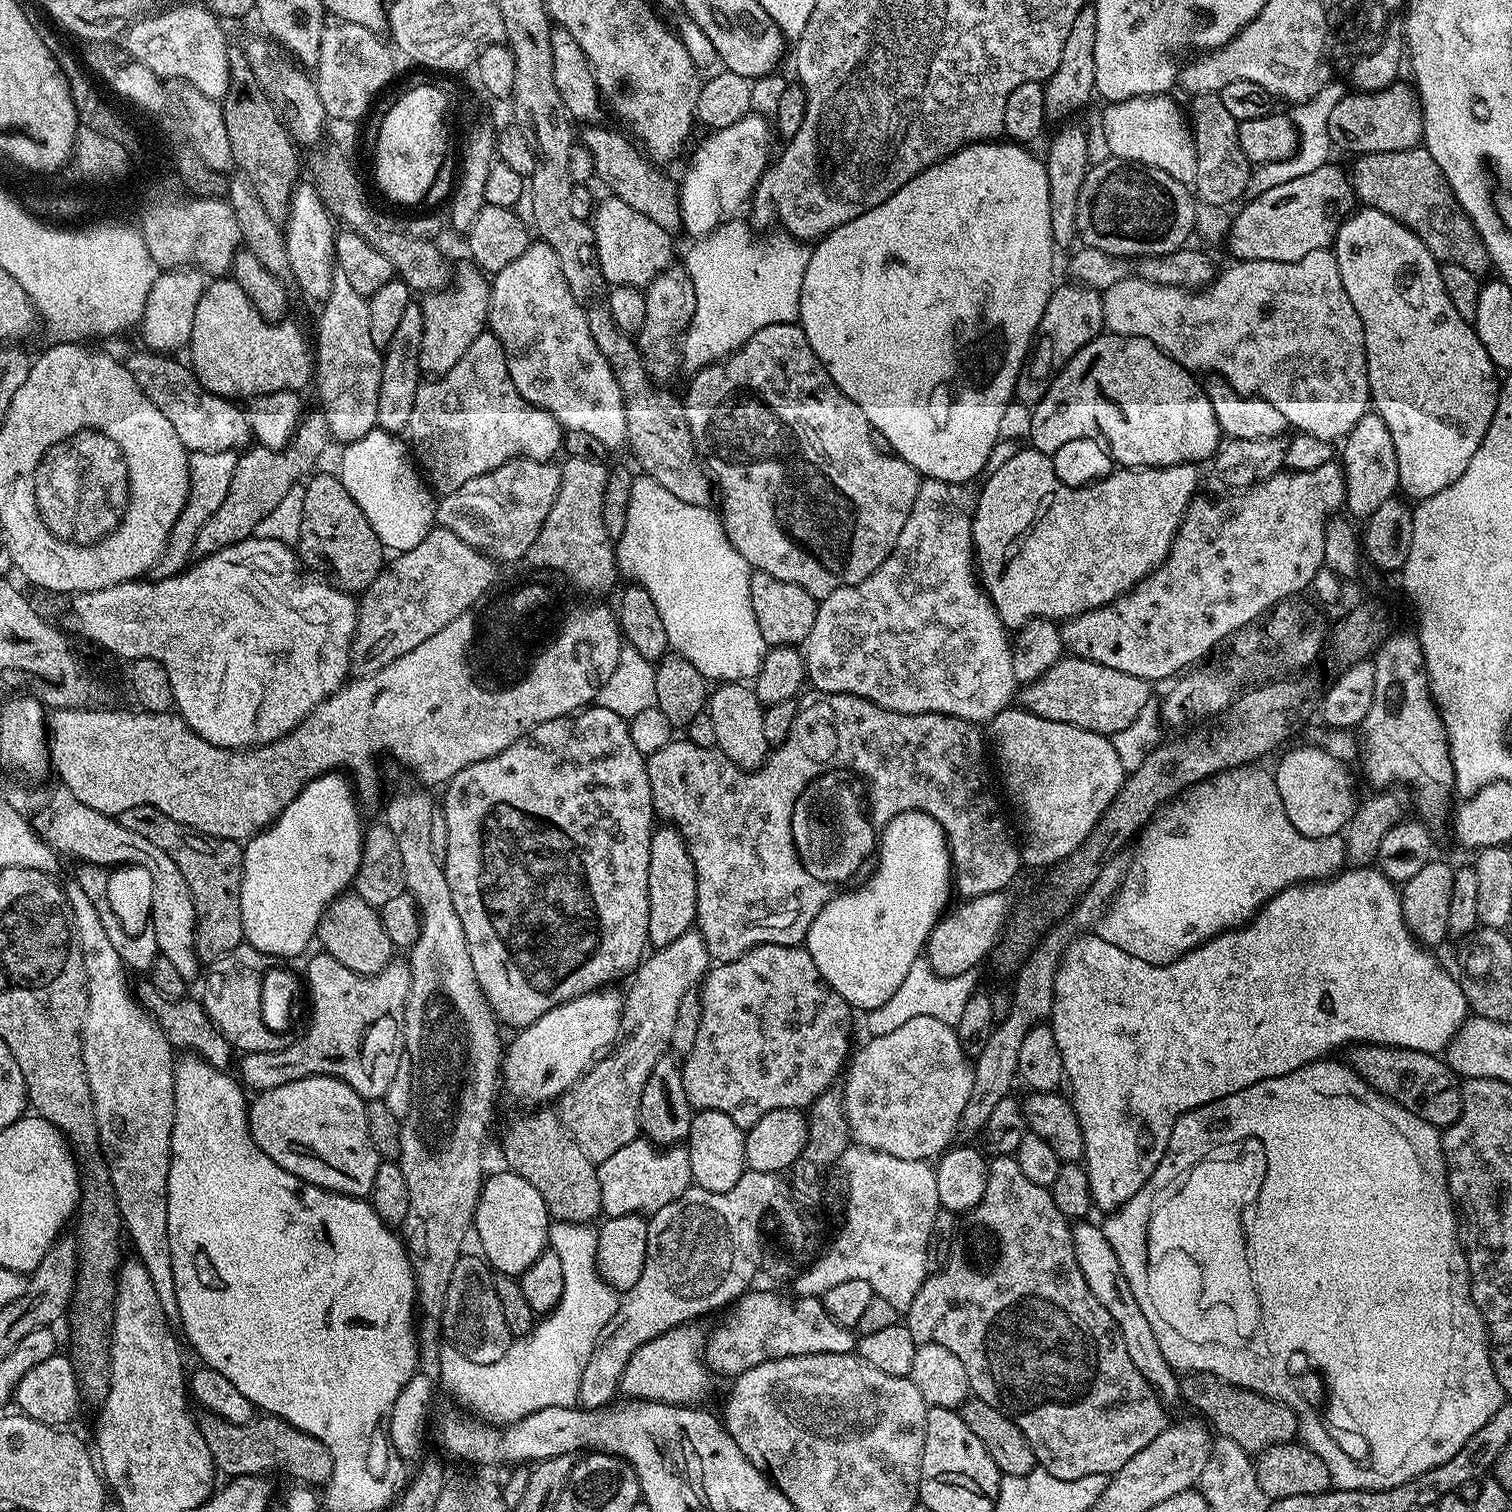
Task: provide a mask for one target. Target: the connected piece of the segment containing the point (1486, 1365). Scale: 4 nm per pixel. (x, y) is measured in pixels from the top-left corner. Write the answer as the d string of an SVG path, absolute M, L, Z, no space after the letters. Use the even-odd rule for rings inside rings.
M1291 1072L1278 1078L1260 1080L1246 1090L1238 1090L1238 1094L1218 1098L1206 1106L1182 1114L1182 1118L1174 1122L1168 1149L1166 1154L1162 1154L1162 1162L1158 1162L1158 1170L1150 1174L1142 1190L1138 1190L1138 1194L1134 1194L1130 1202L1103 1217L1102 1227L1106 1242L1110 1242L1110 1247L1118 1258L1118 1266L1122 1266L1122 1274L1126 1274L1126 1282L1130 1282L1130 1291L1134 1294L1138 1307L1141 1308L1142 1314L1146 1314L1146 1322L1150 1322L1150 1327L1154 1329L1158 1347L1162 1349L1166 1362L1174 1362L1174 1369L1184 1366L1184 1374L1216 1370L1216 1375L1224 1374L1224 1379L1228 1376L1236 1378L1239 1388L1260 1392L1270 1399L1281 1395L1280 1386L1274 1378L1276 1372L1277 1378L1288 1387L1288 1396L1293 1400L1290 1407L1296 1415L1299 1443L1318 1454L1318 1458L1326 1462L1326 1470L1334 1470L1334 1474L1338 1474L1332 1476L1333 1485L1342 1490L1382 1490L1384 1487L1393 1488L1402 1482L1410 1482L1418 1478L1418 1474L1434 1470L1434 1466L1442 1466L1442 1462L1450 1462L1450 1458L1454 1458L1454 1454L1458 1454L1458 1450L1462 1450L1462 1446L1470 1442L1470 1438L1478 1434L1478 1430L1482 1430L1482 1426L1486 1426L1486 1422L1490 1422L1494 1414L1498 1414L1498 1410L1506 1402L1506 1397L1498 1382L1498 1374L1494 1374L1488 1327L1484 1325L1482 1314L1472 1297L1472 1275L1468 1273L1468 1258L1461 1240L1462 1232L1458 1227L1458 1212L1448 1192L1446 1162L1392 1160L1392 1156L1402 1156L1408 1152L1408 1120L1400 1120L1400 1108L1396 1107L1396 1103L1384 1099L1382 1093L1372 1089L1360 1076L1357 1080L1344 1080L1344 1072L1338 1072L1338 1096L1332 1096L1332 1092L1324 1092L1324 1096L1320 1096L1320 1080L1292 1080ZM1338 1096L1352 1096L1352 1100L1360 1100L1360 1108L1376 1116L1376 1136L1384 1136L1384 1148L1388 1148L1388 1156L1376 1156L1376 1160L1388 1160L1388 1164L1384 1164L1384 1176L1366 1176L1366 1166L1360 1158L1354 1156L1354 1150L1360 1150L1362 1144L1352 1134L1338 1130ZM1320 1100L1324 1100L1324 1116L1320 1116ZM1252 1148L1260 1157L1251 1154ZM1320 1176L1366 1176L1362 1194L1354 1208L1354 1222L1346 1222L1348 1206L1344 1206L1344 1200L1336 1198L1334 1190L1320 1192ZM1218 1202L1222 1204L1222 1212L1230 1212L1232 1228L1218 1228ZM1184 1228L1192 1228L1192 1256L1196 1256L1192 1264L1196 1264L1196 1280L1204 1280L1204 1284L1156 1284L1156 1308L1160 1308L1160 1316L1164 1316L1164 1322L1160 1323L1149 1299L1148 1248L1164 1248L1164 1256L1167 1258L1168 1248L1184 1248ZM1301 1352L1304 1352L1310 1361L1316 1360L1318 1366L1322 1366L1322 1374L1314 1374L1315 1379L1321 1389L1329 1388L1332 1391L1328 1396L1332 1404L1325 1406L1321 1416L1311 1401L1295 1401L1301 1393L1307 1394L1308 1391L1306 1373L1295 1368L1295 1359ZM1343 1400L1344 1409L1340 1412L1336 1404L1342 1403ZM1324 1424L1341 1428L1344 1432L1360 1432L1360 1440L1364 1443L1360 1448L1360 1462L1353 1462L1343 1446L1328 1433Z

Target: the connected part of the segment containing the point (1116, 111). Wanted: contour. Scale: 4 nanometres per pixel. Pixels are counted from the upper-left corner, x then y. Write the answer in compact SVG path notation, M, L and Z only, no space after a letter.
M1168 94L1139 96L1117 104L1109 103L1102 117L1106 142L1115 159L1157 168L1170 174L1170 178L1192 186L1198 178L1198 154L1192 125L1185 109L1183 112L1172 98Z

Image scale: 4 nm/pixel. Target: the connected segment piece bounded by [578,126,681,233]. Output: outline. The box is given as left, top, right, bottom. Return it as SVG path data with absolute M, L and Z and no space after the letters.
M588 126L584 133L579 133L578 140L590 150L590 158L594 158L595 179L601 180L613 196L622 198L626 206L634 206L646 218L658 222L658 226L667 232L675 233L681 227L680 222L680 189L675 179L667 176L667 171L653 164L643 151L637 148L627 135L621 131L611 132L608 128Z

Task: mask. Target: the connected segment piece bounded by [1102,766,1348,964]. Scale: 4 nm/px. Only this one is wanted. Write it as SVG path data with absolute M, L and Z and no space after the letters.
M1245 766L1243 768L1231 768L1228 772L1219 772L1211 780L1204 780L1202 783L1190 788L1175 802L1169 803L1149 823L1139 837L1140 850L1136 854L1136 860L1134 856L1134 859L1129 863L1124 885L1120 887L1120 893L1116 895L1111 907L1108 908L1108 913L1103 918L1102 935L1106 942L1114 942L1114 946L1118 946L1118 950L1126 950L1126 954L1134 954L1134 958L1142 958L1142 962L1169 964L1177 960L1178 957L1184 956L1190 950L1194 950L1199 944L1205 944L1206 941L1220 935L1222 930L1245 927L1248 921L1269 900L1273 900L1276 895L1287 888L1294 888L1298 884L1309 882L1323 882L1335 877L1345 867L1348 851L1344 848L1344 836L1339 834L1319 840L1318 838L1304 837L1300 834L1286 816L1286 810L1283 809L1282 798L1279 797L1278 786L1275 784L1273 773L1269 769L1267 772L1266 769L1260 767L1264 766Z

